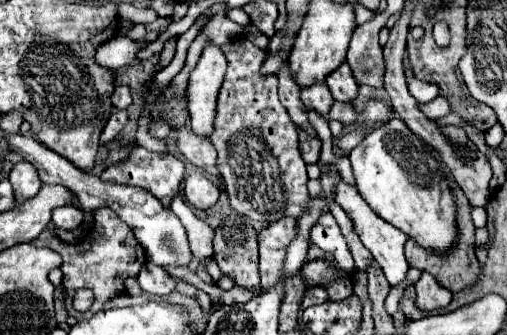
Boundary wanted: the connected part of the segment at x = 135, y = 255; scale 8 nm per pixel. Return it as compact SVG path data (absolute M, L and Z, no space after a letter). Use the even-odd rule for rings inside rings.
M110 207L96 209L94 239L90 239L90 241L82 241L82 243L70 245L70 243L60 241L56 235L52 235L52 231L44 229L42 235L36 241L32 241L32 245L36 245L36 247L46 247L48 245L50 249L54 249L56 253L62 255L60 269L64 273L64 281L62 283L64 283L64 289L66 289L66 311L68 311L68 315L72 315L76 319L86 319L86 317L92 317L98 311L102 311L102 307L104 307L104 303L108 299L124 293L124 281L128 277L136 277L138 271L146 263L146 253L144 253L142 245L138 243L138 239L134 237L132 229ZM82 287L94 291L94 305L86 313L78 313L72 307L72 295L78 289L82 289Z

